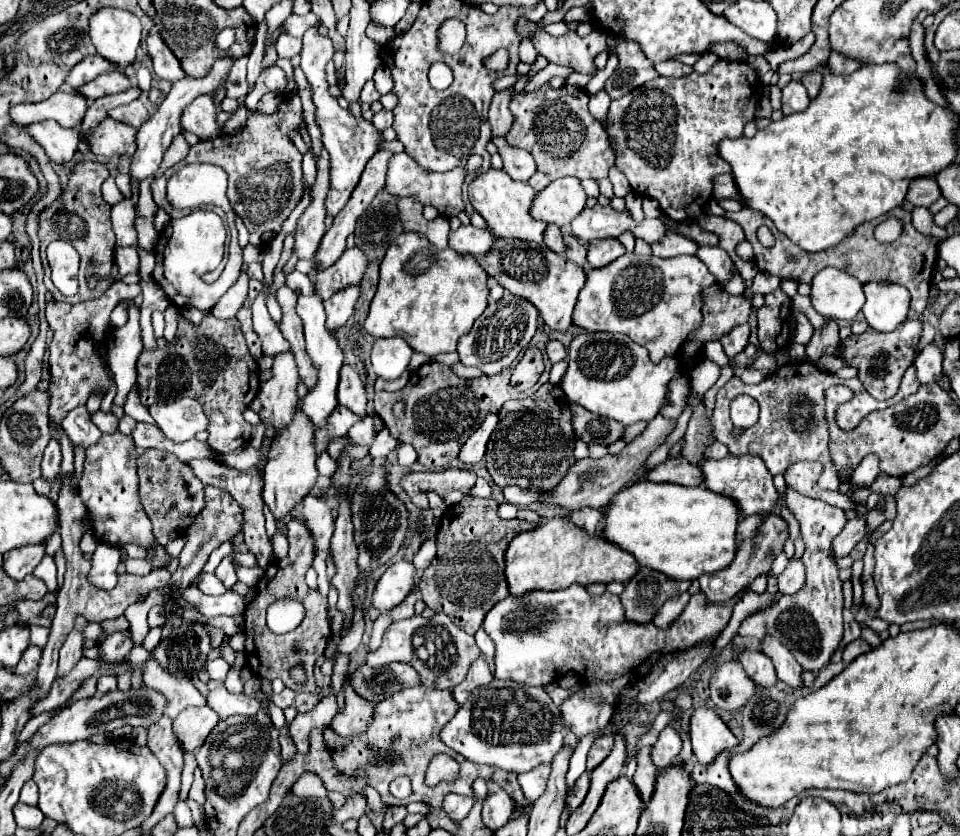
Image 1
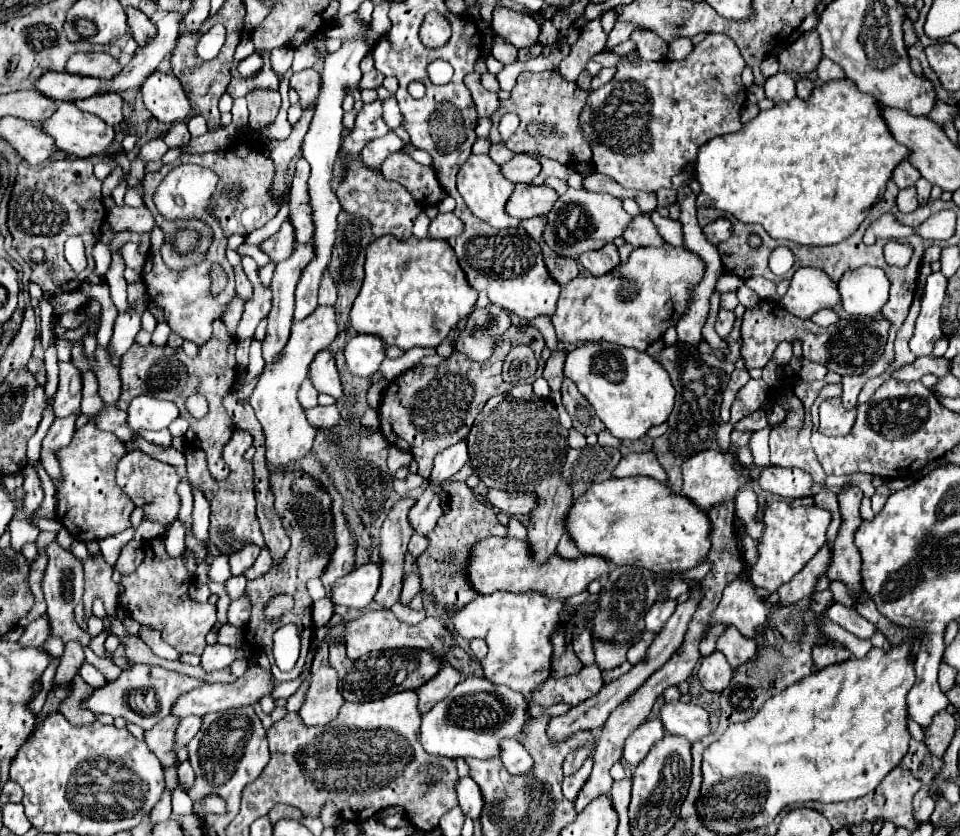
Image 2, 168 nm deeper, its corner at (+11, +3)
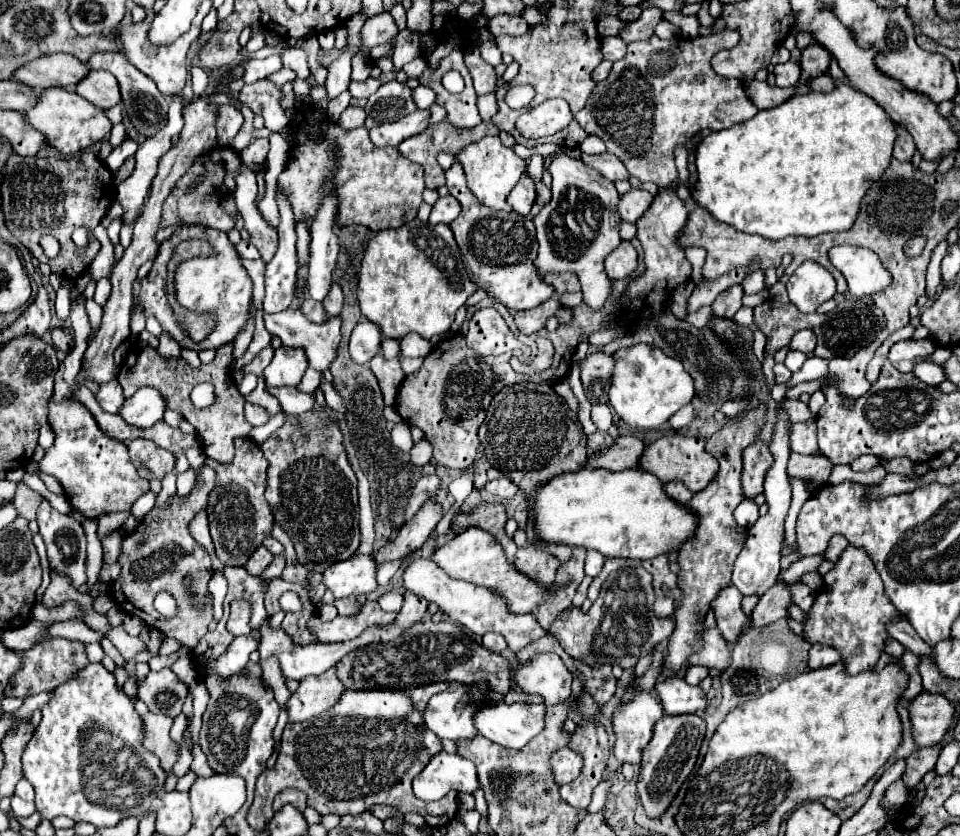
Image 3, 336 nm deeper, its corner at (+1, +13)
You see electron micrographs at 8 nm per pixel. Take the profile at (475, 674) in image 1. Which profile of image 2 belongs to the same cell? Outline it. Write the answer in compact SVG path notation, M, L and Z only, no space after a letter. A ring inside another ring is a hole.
M446 665L436 677L432 677L418 689L418 711L426 713L436 701L442 701L456 687L458 681L460 673L452 665Z

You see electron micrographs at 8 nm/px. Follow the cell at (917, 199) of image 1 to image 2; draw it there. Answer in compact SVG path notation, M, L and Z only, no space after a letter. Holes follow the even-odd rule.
M904 159L904 161L896 167L896 171L892 173L892 179L894 179L894 183L896 183L900 189L904 189L904 187L914 185L914 183L920 179L920 173L916 173L916 169L912 169L912 165Z

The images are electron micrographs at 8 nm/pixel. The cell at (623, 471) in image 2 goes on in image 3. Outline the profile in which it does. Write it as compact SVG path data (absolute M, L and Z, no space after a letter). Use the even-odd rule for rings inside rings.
M622 435L614 441L614 445L600 455L588 457L588 463L592 467L604 467L608 471L624 471L638 467L638 459L642 459L642 451L646 451L646 445L636 435Z

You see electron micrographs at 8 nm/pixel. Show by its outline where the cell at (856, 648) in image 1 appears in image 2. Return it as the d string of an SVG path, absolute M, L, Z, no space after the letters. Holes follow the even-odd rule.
M818 645L812 649L812 661L816 669L824 669L828 665L840 663L850 659L852 653L848 649L840 649L840 647L828 647L828 645Z

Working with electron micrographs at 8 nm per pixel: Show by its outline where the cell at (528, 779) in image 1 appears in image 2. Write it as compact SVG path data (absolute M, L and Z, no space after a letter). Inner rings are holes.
M516 739L500 741L500 759L512 775L528 773L532 767L532 757L528 757L528 751Z

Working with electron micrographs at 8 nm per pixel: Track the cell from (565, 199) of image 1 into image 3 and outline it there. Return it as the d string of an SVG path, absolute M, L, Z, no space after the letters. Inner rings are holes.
M522 175L522 179L516 183L516 187L512 189L512 193L508 195L508 203L512 205L512 209L520 215L528 215L532 205L536 199L536 187L534 181L528 175Z

